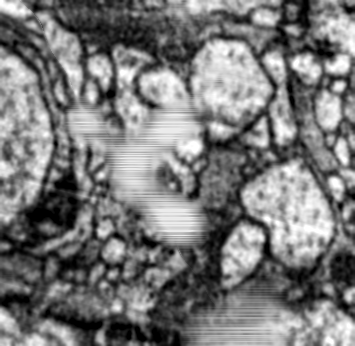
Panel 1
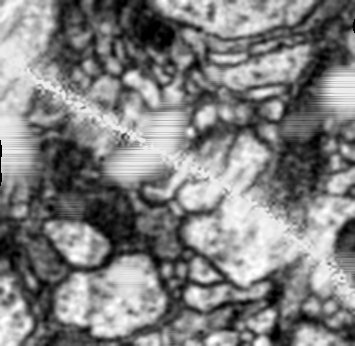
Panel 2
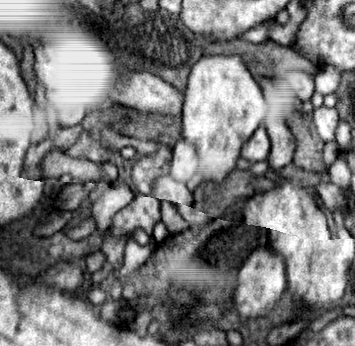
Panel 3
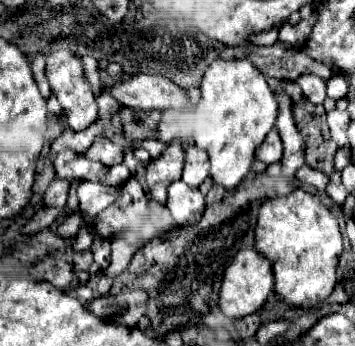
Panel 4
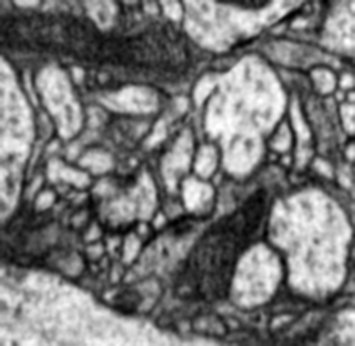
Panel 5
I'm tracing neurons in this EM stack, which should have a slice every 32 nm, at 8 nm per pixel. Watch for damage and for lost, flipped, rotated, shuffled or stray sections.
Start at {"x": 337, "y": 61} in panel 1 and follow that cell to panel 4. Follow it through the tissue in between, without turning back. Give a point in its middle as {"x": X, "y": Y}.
{"x": 338, "y": 87}

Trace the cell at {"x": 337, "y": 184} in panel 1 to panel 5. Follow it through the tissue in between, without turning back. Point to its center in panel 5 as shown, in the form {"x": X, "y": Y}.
{"x": 344, "y": 175}

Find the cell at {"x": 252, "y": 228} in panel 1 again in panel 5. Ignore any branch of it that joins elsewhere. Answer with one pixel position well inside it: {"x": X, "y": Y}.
{"x": 258, "y": 273}

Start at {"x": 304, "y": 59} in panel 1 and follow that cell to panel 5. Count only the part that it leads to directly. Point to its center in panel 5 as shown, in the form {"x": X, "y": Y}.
{"x": 324, "y": 82}

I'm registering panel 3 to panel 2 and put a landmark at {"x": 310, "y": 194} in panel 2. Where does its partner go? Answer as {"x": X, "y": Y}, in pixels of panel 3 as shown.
{"x": 182, "y": 28}

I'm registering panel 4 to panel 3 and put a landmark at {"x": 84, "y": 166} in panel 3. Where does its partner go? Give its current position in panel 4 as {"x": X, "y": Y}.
{"x": 96, "y": 169}

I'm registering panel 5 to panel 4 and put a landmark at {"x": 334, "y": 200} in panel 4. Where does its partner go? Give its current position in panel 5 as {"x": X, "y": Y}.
{"x": 345, "y": 191}

